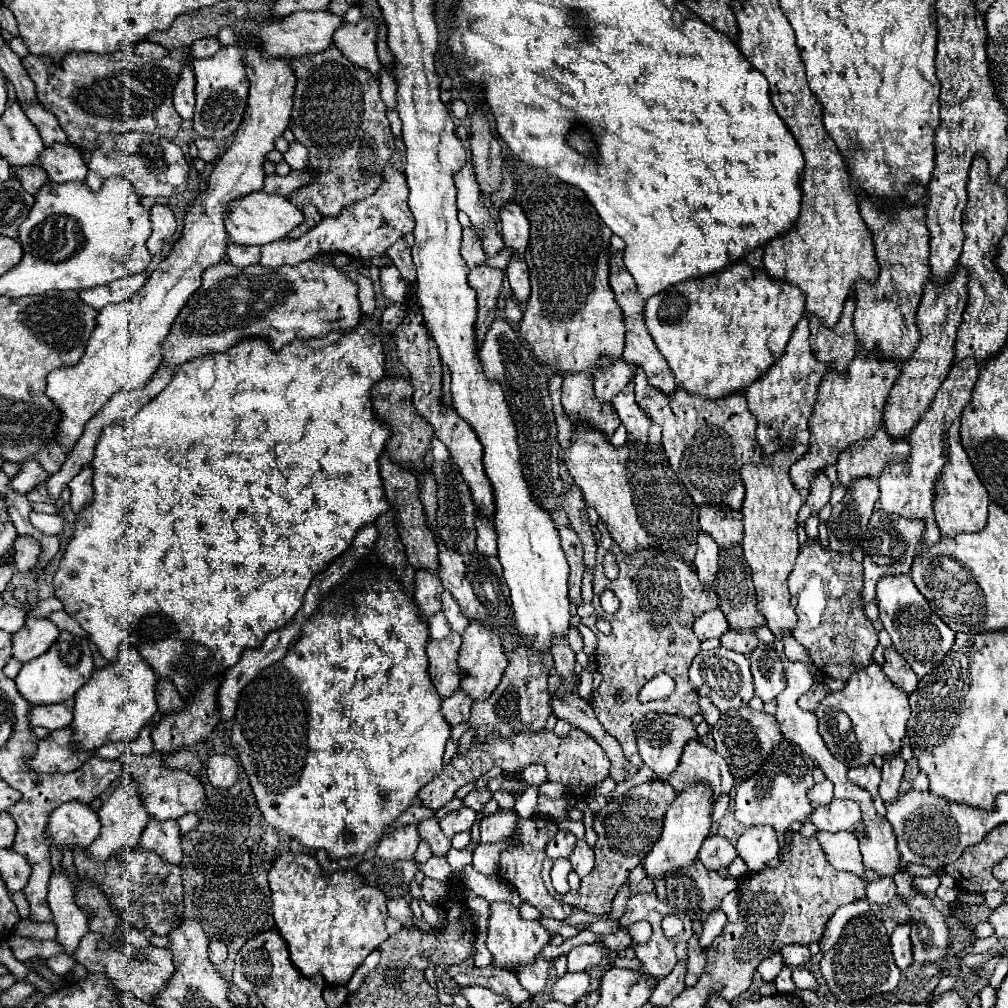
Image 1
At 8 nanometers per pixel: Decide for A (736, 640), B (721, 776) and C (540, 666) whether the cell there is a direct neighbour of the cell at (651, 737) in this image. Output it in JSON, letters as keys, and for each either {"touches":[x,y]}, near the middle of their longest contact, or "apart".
{"A":"apart","B":{"touches":[680,756]},"C":"apart"}

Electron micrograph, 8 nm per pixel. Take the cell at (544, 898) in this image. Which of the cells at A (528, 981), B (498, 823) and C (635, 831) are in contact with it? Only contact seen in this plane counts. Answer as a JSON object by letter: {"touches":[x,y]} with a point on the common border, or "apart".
{"A":"apart","B":{"touches":[513,826]},"C":{"touches":[569,904]}}

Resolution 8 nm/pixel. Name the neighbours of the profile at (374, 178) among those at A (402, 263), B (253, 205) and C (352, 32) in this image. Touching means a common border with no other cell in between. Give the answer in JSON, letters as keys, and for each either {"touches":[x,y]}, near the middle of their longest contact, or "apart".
{"A":"apart","B":{"touches":[292,202]},"C":{"touches":[352,61]}}

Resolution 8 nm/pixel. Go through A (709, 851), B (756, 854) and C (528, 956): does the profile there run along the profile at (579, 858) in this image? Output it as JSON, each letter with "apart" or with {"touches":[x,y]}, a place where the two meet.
{"A":"apart","B":"apart","C":"apart"}

